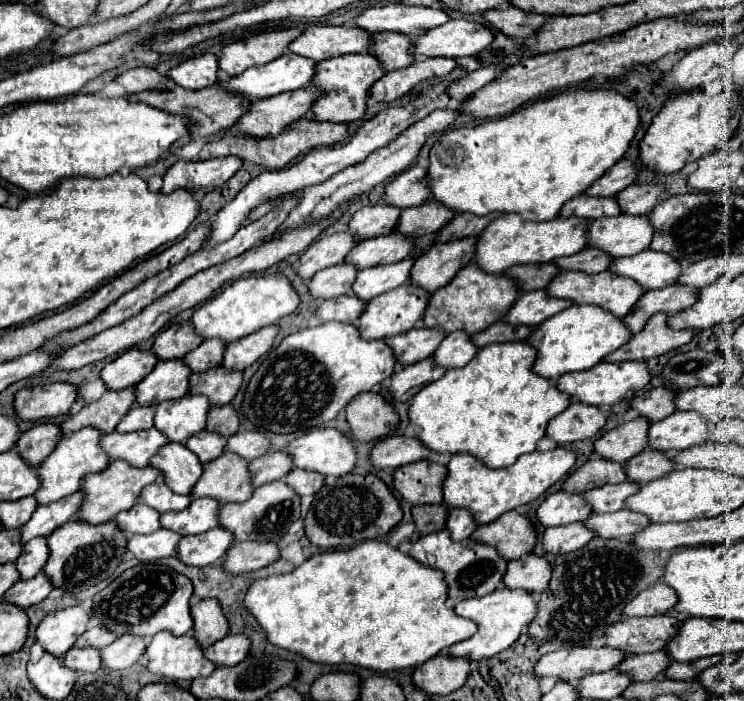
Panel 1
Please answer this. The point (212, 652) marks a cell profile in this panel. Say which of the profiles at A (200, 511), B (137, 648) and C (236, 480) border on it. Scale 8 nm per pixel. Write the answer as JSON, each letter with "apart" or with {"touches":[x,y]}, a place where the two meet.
{"A":"apart","B":"apart","C":"apart"}

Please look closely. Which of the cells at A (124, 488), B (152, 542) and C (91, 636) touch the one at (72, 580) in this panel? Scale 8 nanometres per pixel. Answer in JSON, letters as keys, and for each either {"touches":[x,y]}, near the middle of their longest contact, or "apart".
{"A":{"touches":[91,524]},"B":{"touches":[125,542]},"C":"apart"}

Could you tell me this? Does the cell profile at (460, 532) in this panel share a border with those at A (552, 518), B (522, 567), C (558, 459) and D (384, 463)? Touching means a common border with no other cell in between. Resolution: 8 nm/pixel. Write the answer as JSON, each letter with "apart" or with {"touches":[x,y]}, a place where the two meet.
{"A":"apart","B":"apart","C":{"touches":[468,512]},"D":"apart"}

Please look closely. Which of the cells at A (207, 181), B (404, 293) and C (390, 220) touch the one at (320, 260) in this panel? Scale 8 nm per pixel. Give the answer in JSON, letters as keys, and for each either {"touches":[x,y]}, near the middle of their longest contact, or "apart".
{"A":"apart","B":"apart","C":{"touches":[352,234]}}

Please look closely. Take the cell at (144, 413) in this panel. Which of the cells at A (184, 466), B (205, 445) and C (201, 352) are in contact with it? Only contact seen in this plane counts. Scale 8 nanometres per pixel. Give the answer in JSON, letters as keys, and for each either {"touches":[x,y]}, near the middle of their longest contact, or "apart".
{"A":"apart","B":"apart","C":"apart"}

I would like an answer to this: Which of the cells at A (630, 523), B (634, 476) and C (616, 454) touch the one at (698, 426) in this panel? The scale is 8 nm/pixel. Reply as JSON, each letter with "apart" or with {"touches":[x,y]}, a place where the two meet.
{"A":"apart","B":{"touches":[657,450]},"C":{"touches":[646,435]}}

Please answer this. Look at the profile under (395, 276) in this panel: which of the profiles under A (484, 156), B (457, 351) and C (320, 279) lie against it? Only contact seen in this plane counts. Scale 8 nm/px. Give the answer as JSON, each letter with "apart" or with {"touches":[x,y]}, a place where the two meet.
{"A":"apart","B":"apart","C":{"touches":[353,282]}}

